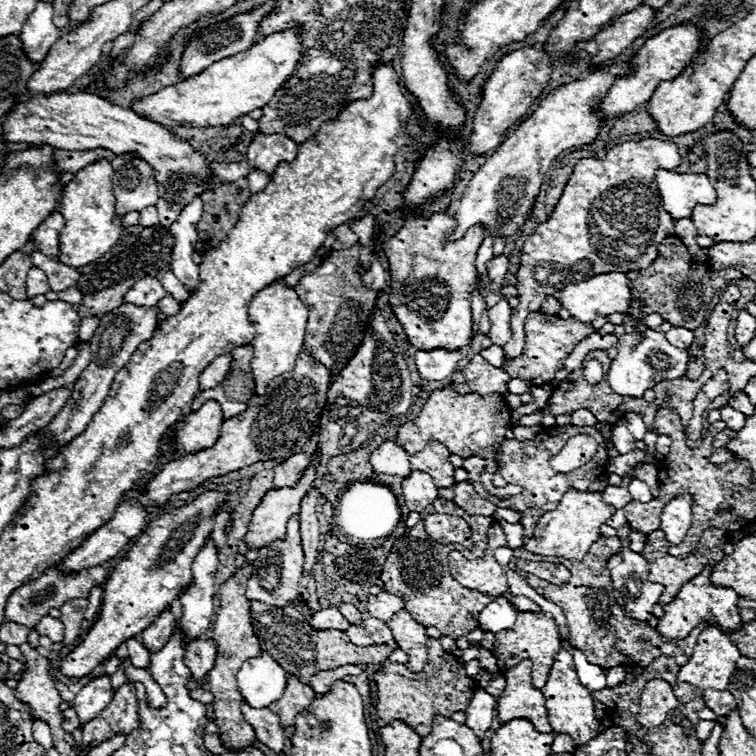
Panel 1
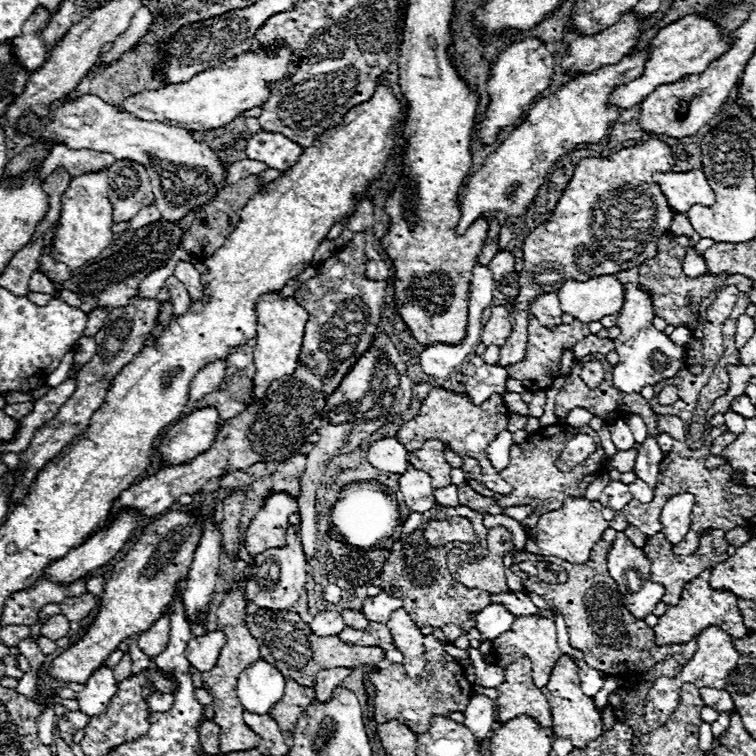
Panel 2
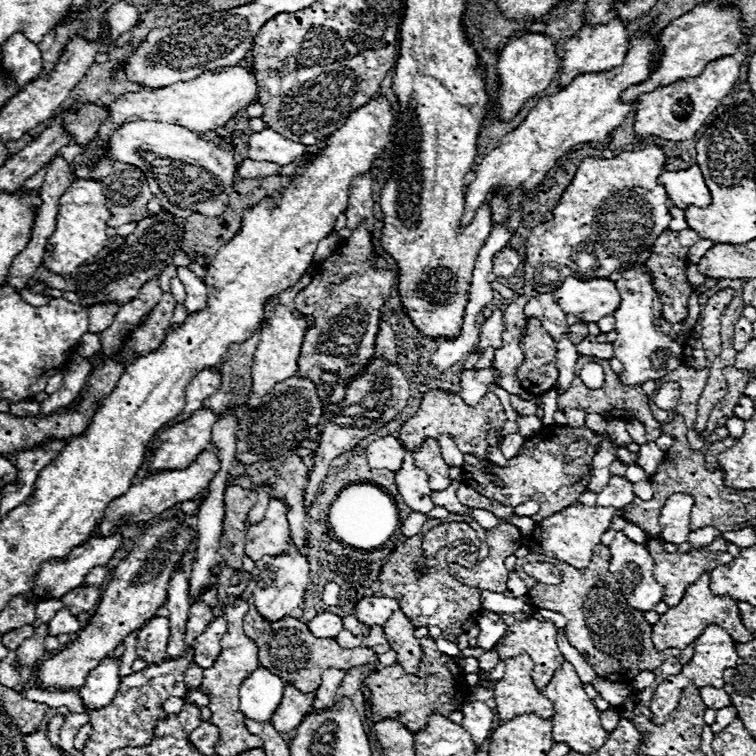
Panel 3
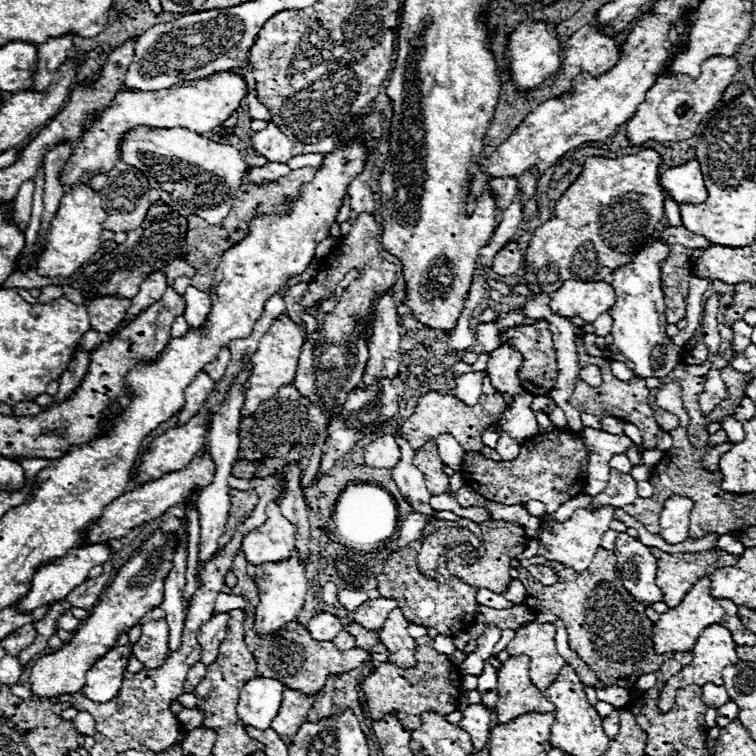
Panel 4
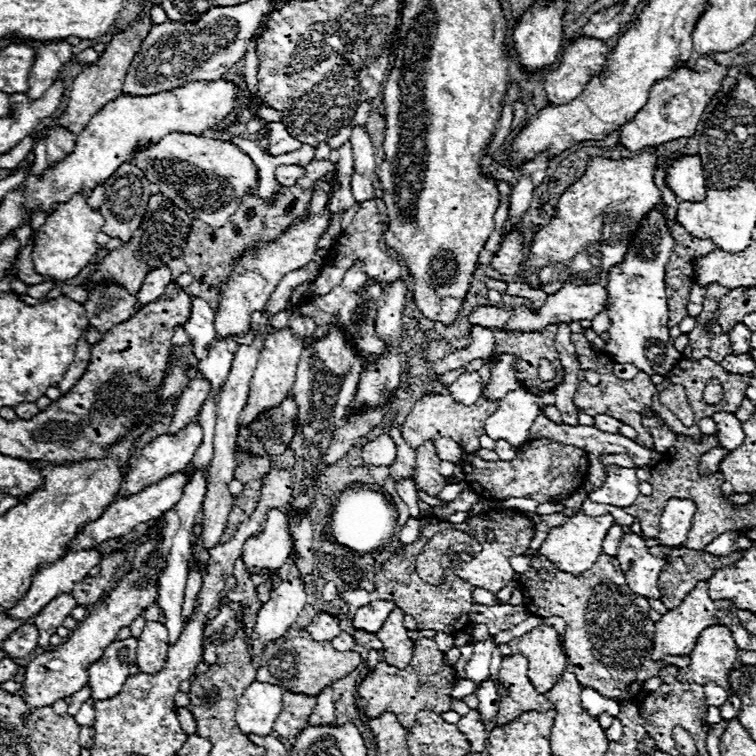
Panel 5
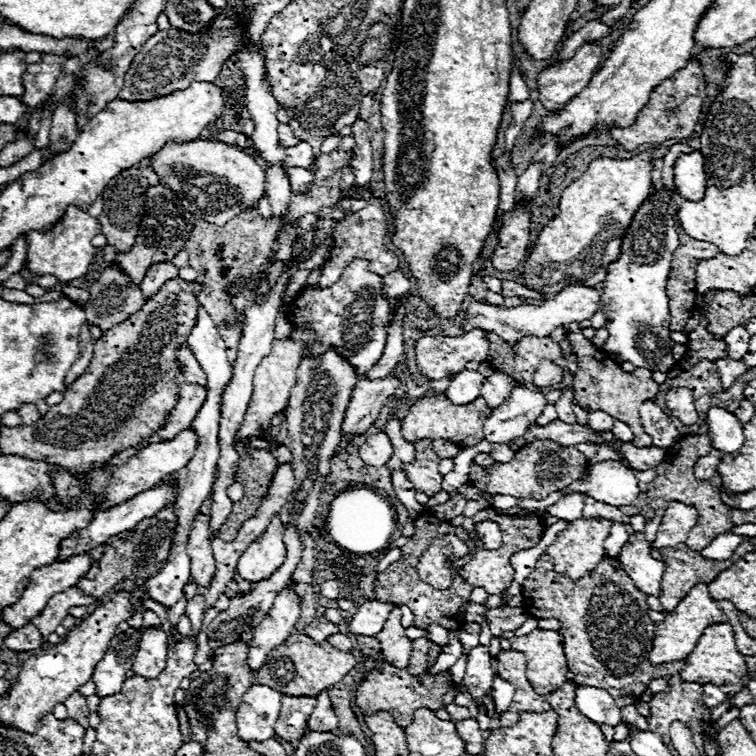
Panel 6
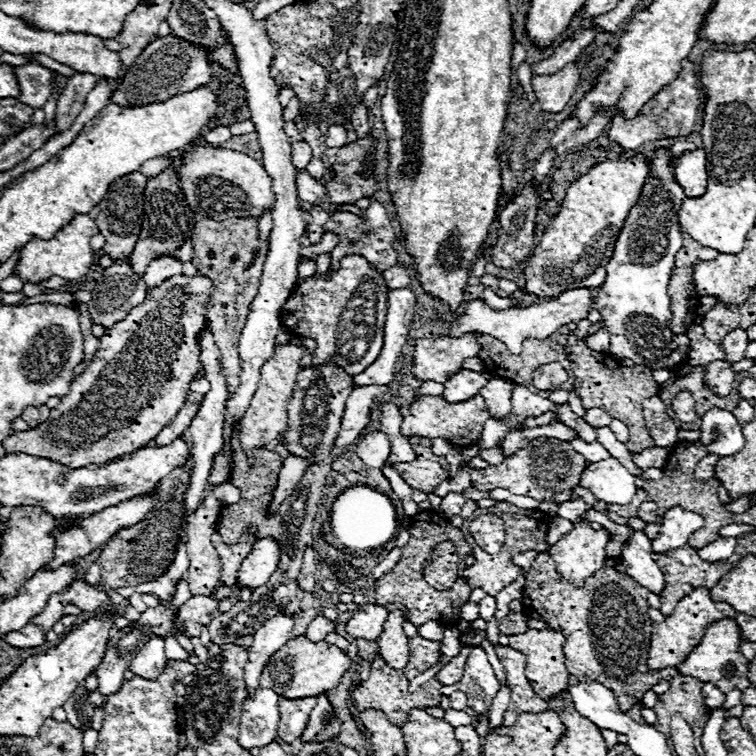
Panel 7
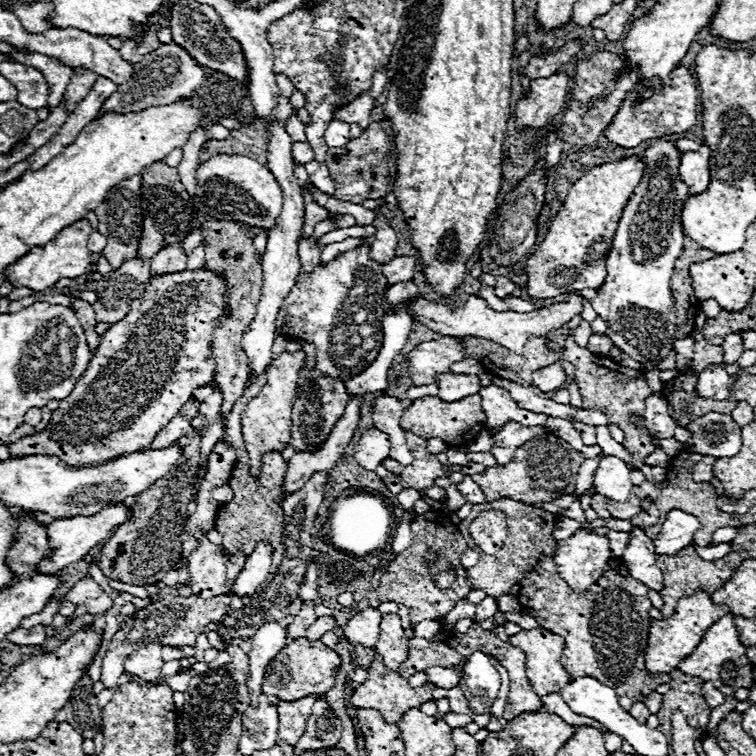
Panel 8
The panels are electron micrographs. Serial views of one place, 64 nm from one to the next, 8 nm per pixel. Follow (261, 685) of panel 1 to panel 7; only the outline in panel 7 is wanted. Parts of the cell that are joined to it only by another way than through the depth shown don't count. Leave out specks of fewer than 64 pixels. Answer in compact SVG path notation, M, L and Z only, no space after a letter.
M258 688L254 698L246 698L240 716L240 746L244 750L264 748L276 740L280 724L278 714L280 696L268 688Z

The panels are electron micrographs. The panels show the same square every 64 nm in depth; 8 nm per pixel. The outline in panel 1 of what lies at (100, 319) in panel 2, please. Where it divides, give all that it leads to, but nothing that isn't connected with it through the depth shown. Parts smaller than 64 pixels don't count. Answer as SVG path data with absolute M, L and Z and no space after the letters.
M90 316L90 318L84 318L80 322L80 332L78 332L78 338L80 340L90 340L96 332L96 328L100 326L100 318L98 316Z

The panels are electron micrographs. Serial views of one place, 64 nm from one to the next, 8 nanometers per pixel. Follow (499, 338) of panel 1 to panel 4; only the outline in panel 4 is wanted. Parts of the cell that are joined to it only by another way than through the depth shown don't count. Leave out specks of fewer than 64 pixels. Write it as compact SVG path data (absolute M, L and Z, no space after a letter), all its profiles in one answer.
M496 322L488 324L478 324L476 326L476 342L474 346L465 351L461 360L473 364L480 354L490 354L498 348L498 328Z

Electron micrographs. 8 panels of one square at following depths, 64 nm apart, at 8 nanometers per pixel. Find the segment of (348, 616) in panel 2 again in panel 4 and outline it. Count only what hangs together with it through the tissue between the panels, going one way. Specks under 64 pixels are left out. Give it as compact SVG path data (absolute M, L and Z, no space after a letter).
M352 622L352 624L348 626L348 632L352 632L352 636L356 638L356 646L358 646L358 648L370 650L370 648L374 648L376 644L380 644L380 640L378 640L378 634L376 634L376 632L366 630L366 628L362 628L362 626L360 626L360 624L356 624L356 622Z

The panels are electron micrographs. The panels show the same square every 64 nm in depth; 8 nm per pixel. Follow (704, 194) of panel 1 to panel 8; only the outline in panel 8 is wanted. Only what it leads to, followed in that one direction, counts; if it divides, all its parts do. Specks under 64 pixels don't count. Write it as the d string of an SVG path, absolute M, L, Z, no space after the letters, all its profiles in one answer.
M700 146L698 152L684 152L680 160L680 176L690 186L690 194L700 194L710 184L710 148Z

